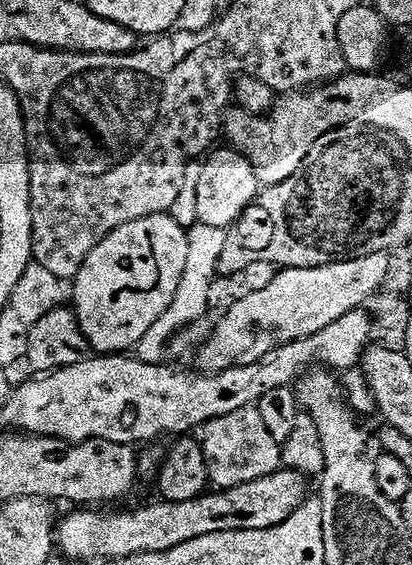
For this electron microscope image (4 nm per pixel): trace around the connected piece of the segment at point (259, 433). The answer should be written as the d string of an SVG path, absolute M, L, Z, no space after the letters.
M258 407L232 411L232 415L207 421L206 434L200 437L202 449L206 452L206 466L210 472L210 485L215 490L240 487L264 479L283 468L282 445L273 437Z

